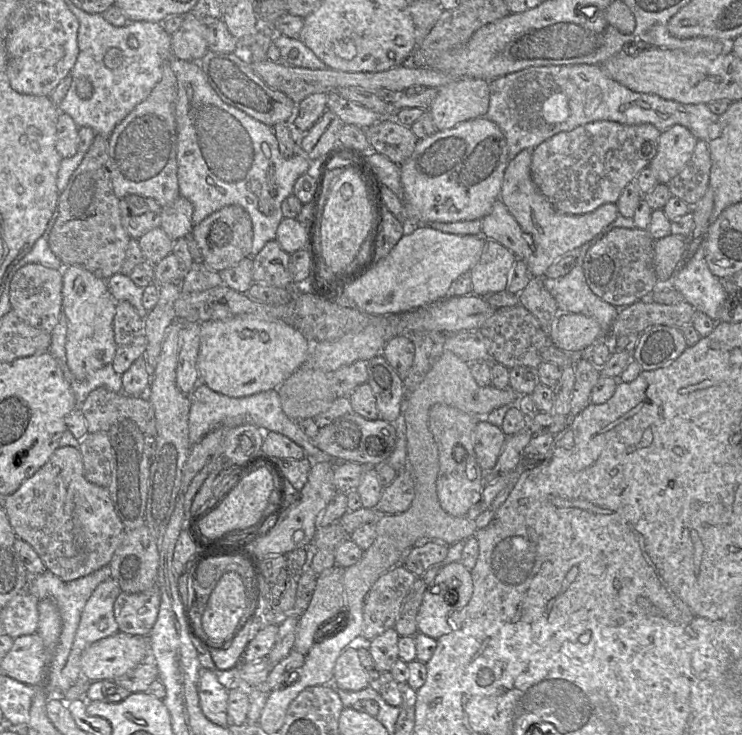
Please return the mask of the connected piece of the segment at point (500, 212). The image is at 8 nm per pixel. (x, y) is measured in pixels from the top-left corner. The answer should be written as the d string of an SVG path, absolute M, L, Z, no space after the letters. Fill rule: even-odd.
M500 199L481 219L481 236L485 240L494 240L500 243L509 249L517 259L526 261L533 253L531 240L525 235Z

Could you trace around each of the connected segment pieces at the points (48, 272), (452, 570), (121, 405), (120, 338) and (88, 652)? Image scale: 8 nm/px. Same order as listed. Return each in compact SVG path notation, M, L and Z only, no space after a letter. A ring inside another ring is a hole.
M39 263L27 264L12 277L9 291L11 309L30 326L51 333L62 310L62 284L62 269L52 269Z
M452 562L441 568L433 582L427 585L417 614L418 633L437 640L454 630L454 620L468 604L473 594L471 570L461 562Z
M98 387L78 408L84 416L88 433L108 432L113 424L128 418L137 424L144 436L156 435L155 412L146 394L132 397Z
M128 301L116 302L113 319L114 340L117 346L129 344L137 335L144 334L144 319Z
M122 632L88 646L81 655L81 670L91 682L115 680L149 658L148 636Z

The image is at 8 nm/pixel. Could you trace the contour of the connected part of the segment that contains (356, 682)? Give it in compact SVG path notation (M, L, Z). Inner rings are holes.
M349 645L340 654L332 684L336 689L346 691L359 691L369 686L368 675L358 655L358 645Z

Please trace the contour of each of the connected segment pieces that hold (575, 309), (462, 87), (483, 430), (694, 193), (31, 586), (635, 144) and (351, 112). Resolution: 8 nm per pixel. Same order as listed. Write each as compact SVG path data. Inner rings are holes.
M619 214L618 217L610 225L604 228L603 231L591 239L591 241L585 243L579 248L577 251L576 264L567 275L556 279L543 277L544 286L556 300L560 314L582 314L594 318L600 324L602 329L601 340L609 340L611 345L612 339L610 339L610 329L616 317L618 316L619 309L601 300L591 291L585 278L583 262L586 252L614 228L634 229L636 228L636 225L632 218L626 218Z
M460 78L438 89L429 114L438 131L485 117L490 102L490 81Z
M479 418L474 429L474 451L480 468L490 471L496 464L507 437L501 428Z
M698 140L691 159L667 186L673 196L693 206L709 188L710 171L711 156L708 144Z
M109 565L104 566L91 574L78 578L72 581L63 581L50 571L46 570L42 574L29 577L29 582L25 590L30 594L37 597L37 599L50 599L58 608L61 621L62 631L59 637L58 644L50 658L50 662L47 668L47 677L45 680L45 690L48 693L48 699L55 694L55 688L58 686L58 679L61 670L66 664L67 658L71 651L71 647L74 641L75 633L79 626L81 614L83 608L91 596L94 589L103 581L110 577Z
M595 121L560 132L532 150L533 182L557 211L570 215L590 213L603 204L618 201L624 188L656 156L660 135L660 130L650 123L625 125L614 121Z
M335 92L327 94L327 109L336 114L344 124L366 129L376 124L381 117L372 110L349 101Z

